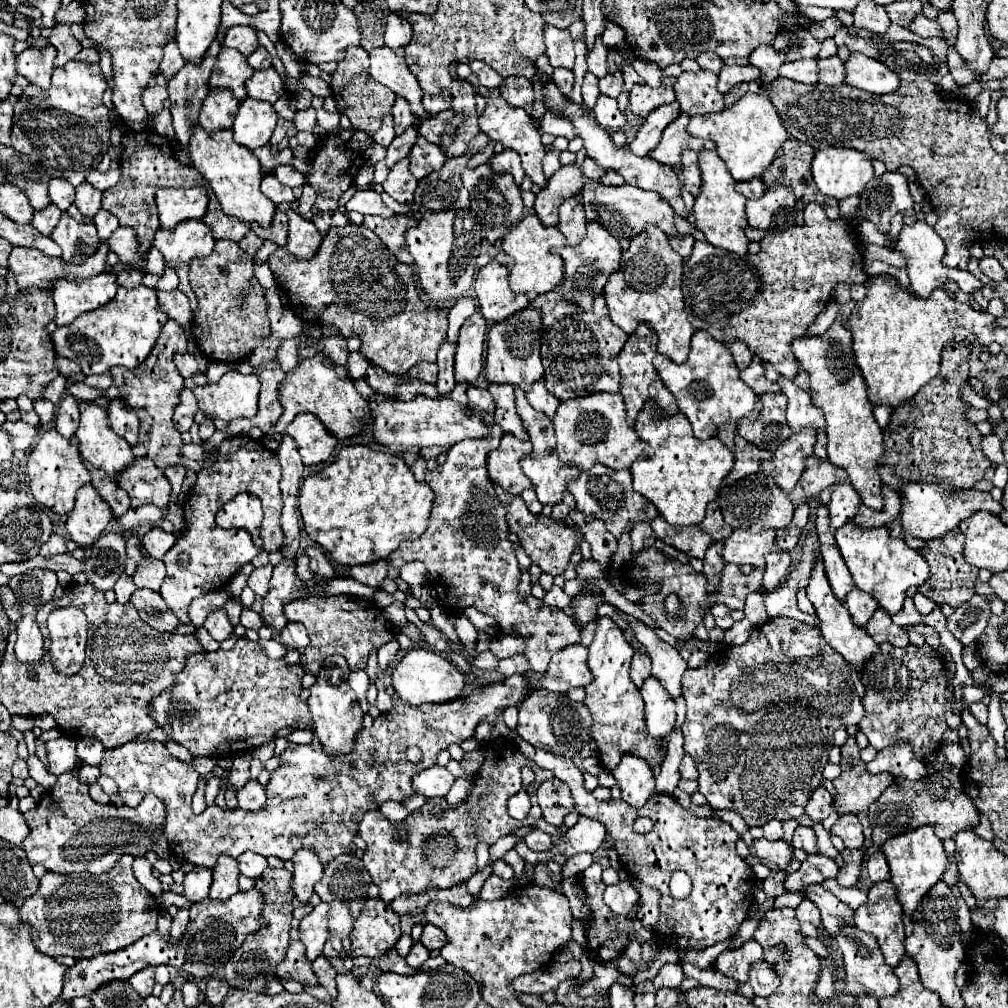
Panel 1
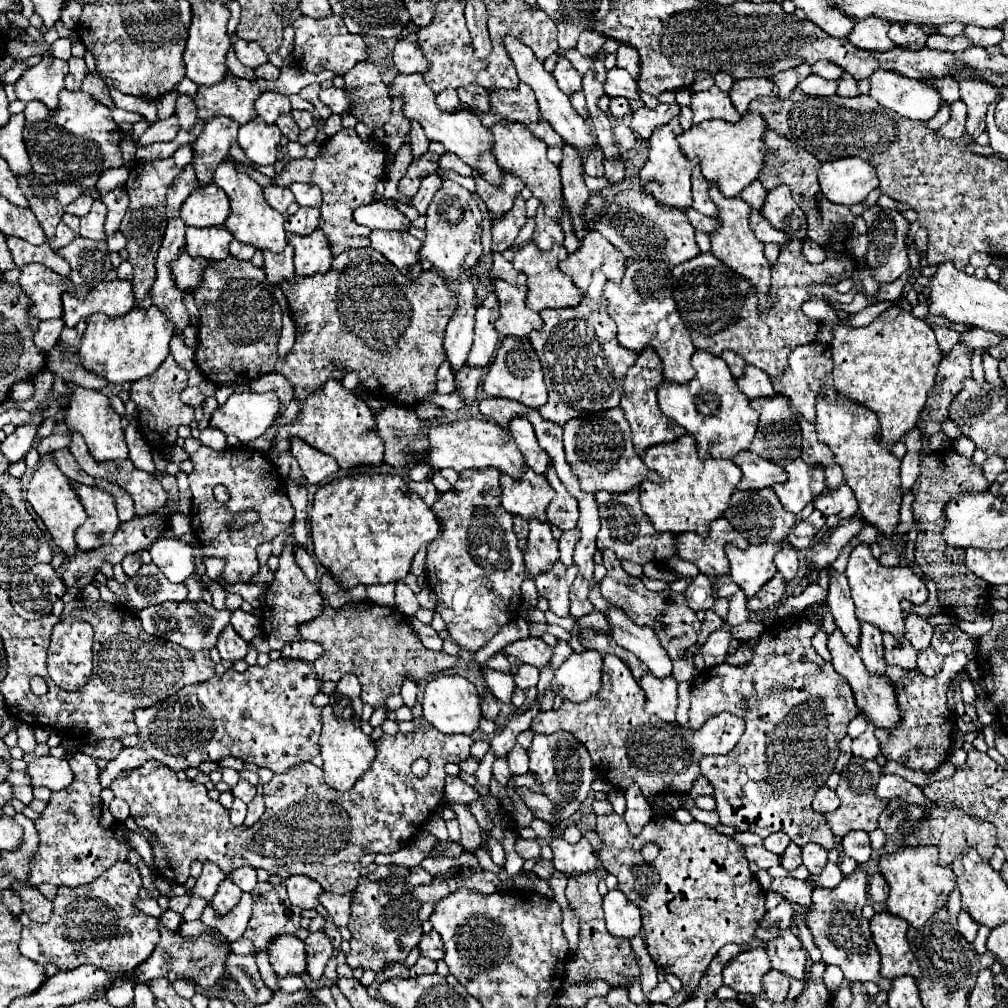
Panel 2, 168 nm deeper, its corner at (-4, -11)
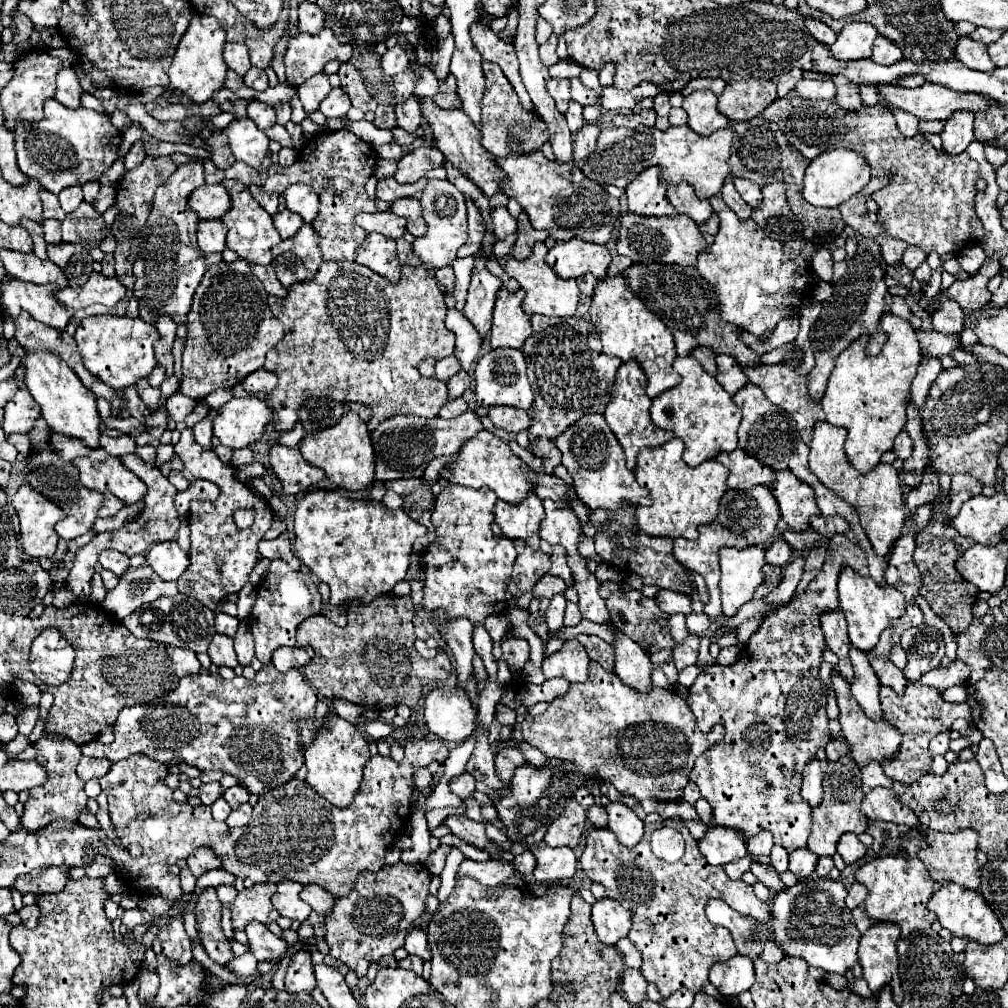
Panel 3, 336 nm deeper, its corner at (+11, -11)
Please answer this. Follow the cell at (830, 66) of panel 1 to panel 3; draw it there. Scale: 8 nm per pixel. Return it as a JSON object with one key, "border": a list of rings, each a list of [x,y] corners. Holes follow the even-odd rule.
{"border":[[[833,77],[837,85],[837,105],[845,111],[857,111],[861,109],[861,95],[859,95],[859,85],[849,81],[847,77]]]}

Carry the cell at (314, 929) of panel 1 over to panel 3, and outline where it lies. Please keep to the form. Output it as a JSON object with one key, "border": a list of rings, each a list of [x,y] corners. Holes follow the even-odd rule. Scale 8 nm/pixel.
{"border":[[[297,951],[287,967],[285,975],[285,991],[287,993],[311,993],[315,989],[315,975],[309,951]]]}

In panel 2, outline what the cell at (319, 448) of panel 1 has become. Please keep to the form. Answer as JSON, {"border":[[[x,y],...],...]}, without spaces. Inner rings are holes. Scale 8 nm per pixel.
{"border":[[[292,437],[292,455],[298,459],[300,469],[308,483],[322,483],[330,479],[340,467],[336,465],[336,459],[328,457],[326,453],[318,451],[316,447],[308,445],[306,441],[300,441],[298,437]]]}

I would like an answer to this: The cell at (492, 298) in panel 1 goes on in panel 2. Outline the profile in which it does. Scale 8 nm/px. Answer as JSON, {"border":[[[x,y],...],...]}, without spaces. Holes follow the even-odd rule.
{"border":[[[494,279],[494,293],[500,305],[500,317],[496,321],[496,331],[500,335],[526,337],[530,331],[540,329],[542,319],[536,311],[526,309],[526,285],[510,285],[502,279]]]}

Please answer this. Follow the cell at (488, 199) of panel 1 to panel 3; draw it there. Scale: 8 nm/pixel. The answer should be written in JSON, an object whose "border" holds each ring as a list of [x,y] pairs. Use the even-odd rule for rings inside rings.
{"border":[[[493,207],[491,219],[495,225],[495,239],[505,239],[507,235],[513,235],[517,231],[517,219],[509,215],[507,207]]]}

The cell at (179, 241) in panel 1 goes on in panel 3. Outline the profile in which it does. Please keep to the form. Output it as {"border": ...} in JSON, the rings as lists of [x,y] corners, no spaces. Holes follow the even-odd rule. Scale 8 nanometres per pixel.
{"border":[[[201,219],[197,227],[197,241],[203,253],[219,253],[225,249],[227,229],[221,219]]]}

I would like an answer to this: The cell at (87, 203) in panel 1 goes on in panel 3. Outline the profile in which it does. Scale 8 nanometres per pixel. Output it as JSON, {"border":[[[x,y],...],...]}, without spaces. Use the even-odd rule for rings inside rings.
{"border":[[[85,201],[63,219],[65,243],[81,243],[83,247],[93,249],[99,247],[99,243],[105,237],[107,237],[107,225],[103,217]]]}

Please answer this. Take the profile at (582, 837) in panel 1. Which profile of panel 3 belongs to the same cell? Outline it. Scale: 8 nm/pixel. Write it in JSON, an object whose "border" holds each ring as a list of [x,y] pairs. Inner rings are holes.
{"border":[[[537,843],[531,847],[531,853],[537,859],[537,867],[533,877],[539,883],[557,883],[567,881],[577,871],[575,851],[569,847],[549,847],[545,843]]]}

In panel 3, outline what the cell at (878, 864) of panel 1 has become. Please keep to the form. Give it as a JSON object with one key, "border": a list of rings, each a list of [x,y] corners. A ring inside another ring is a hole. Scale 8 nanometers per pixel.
{"border":[[[853,883],[853,887],[849,889],[849,895],[847,895],[847,907],[849,909],[855,909],[855,907],[861,907],[863,905],[863,901],[865,901],[865,897],[867,897],[867,889],[863,887],[863,885],[859,885],[859,883]]]}

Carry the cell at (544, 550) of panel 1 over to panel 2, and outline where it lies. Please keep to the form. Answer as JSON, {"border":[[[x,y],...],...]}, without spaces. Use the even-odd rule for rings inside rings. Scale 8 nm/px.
{"border":[[[556,561],[548,571],[536,577],[538,593],[548,599],[550,609],[560,617],[568,615],[568,591],[572,587],[576,573],[576,565],[566,567],[562,561]]]}

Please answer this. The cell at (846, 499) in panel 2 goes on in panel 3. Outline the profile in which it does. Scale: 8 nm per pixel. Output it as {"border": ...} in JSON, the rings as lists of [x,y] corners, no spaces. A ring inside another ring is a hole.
{"border":[[[813,517],[811,521],[811,529],[815,529],[821,535],[833,537],[835,533],[845,533],[849,531],[849,523],[841,521],[841,517]]]}

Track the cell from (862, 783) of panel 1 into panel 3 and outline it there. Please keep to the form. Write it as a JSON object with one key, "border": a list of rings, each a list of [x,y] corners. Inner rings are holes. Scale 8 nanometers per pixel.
{"border":[[[845,755],[839,761],[829,761],[823,777],[823,801],[819,803],[819,807],[813,807],[813,833],[807,843],[807,847],[815,855],[833,855],[843,833],[859,835],[867,829],[865,815],[861,813],[863,797],[865,793],[861,789],[861,771],[857,769],[857,765],[853,765],[853,759]]]}

